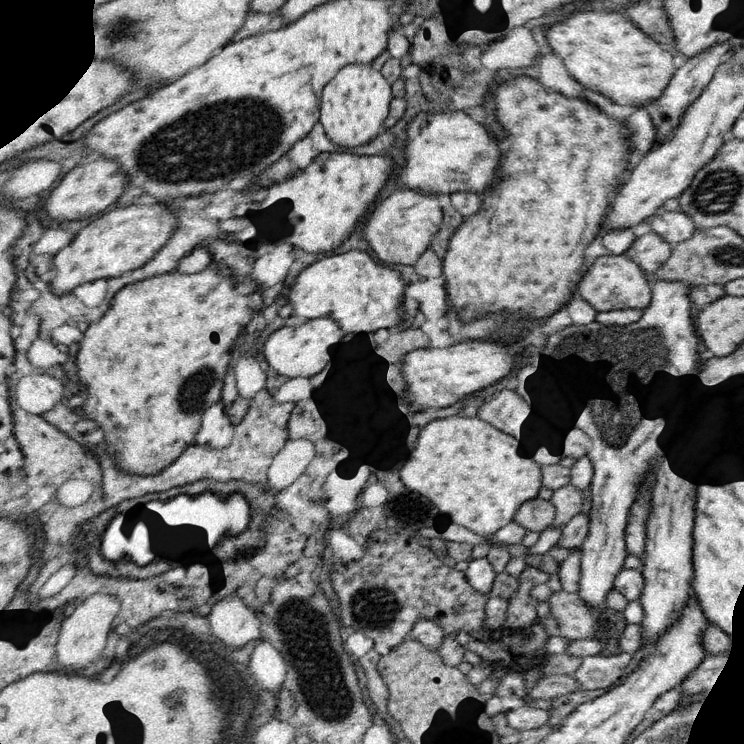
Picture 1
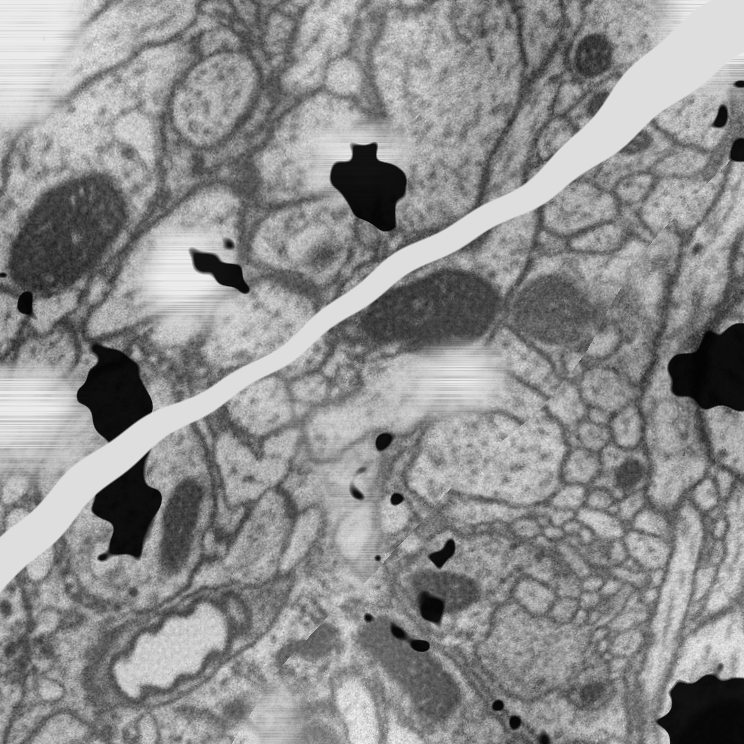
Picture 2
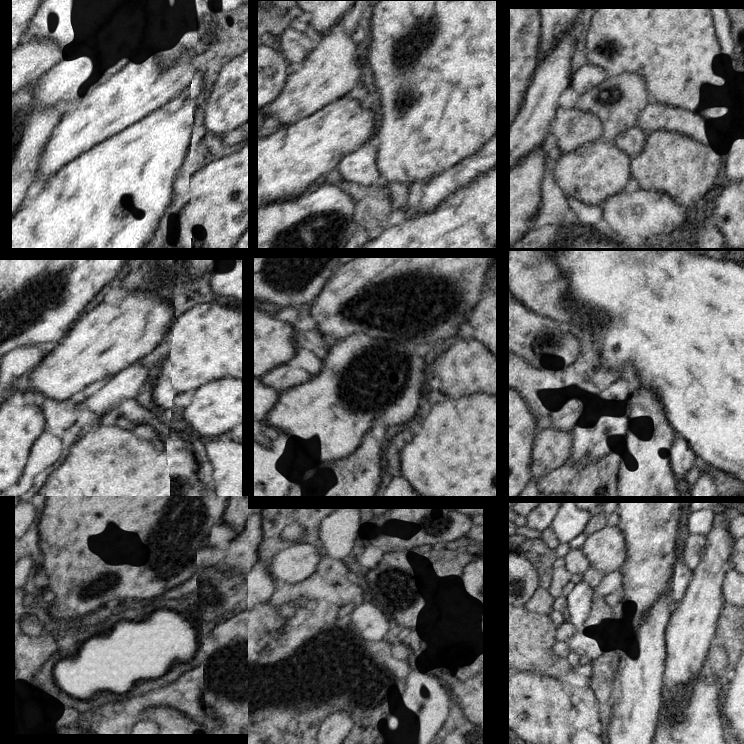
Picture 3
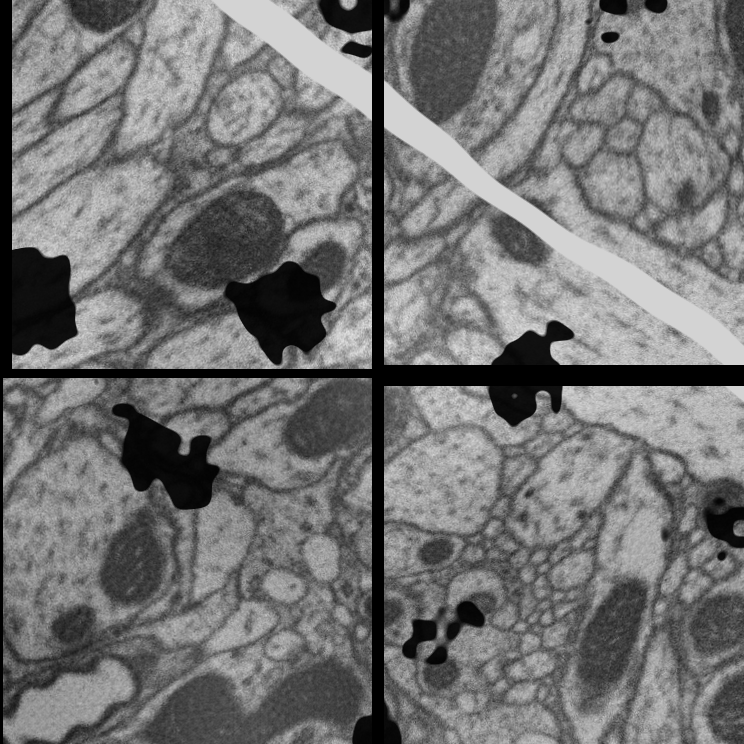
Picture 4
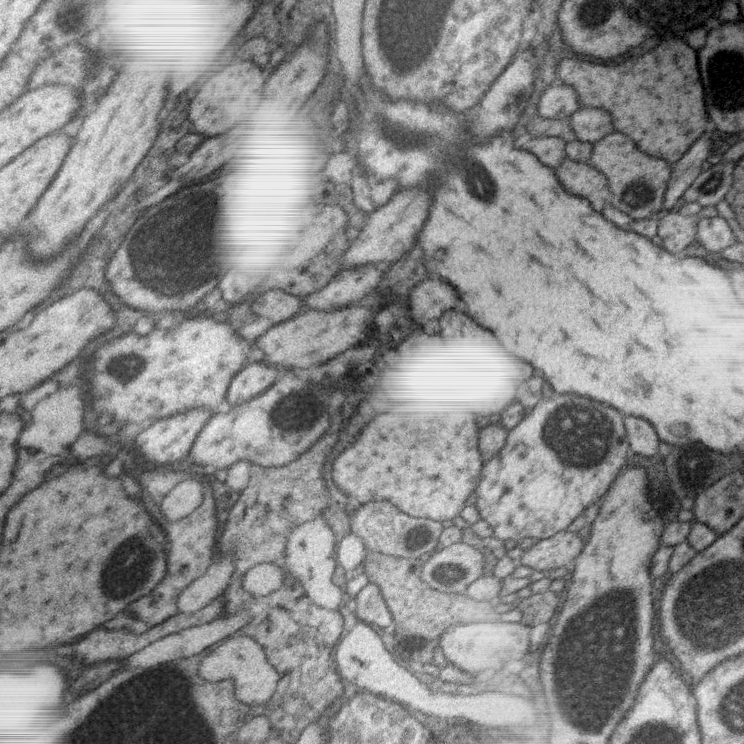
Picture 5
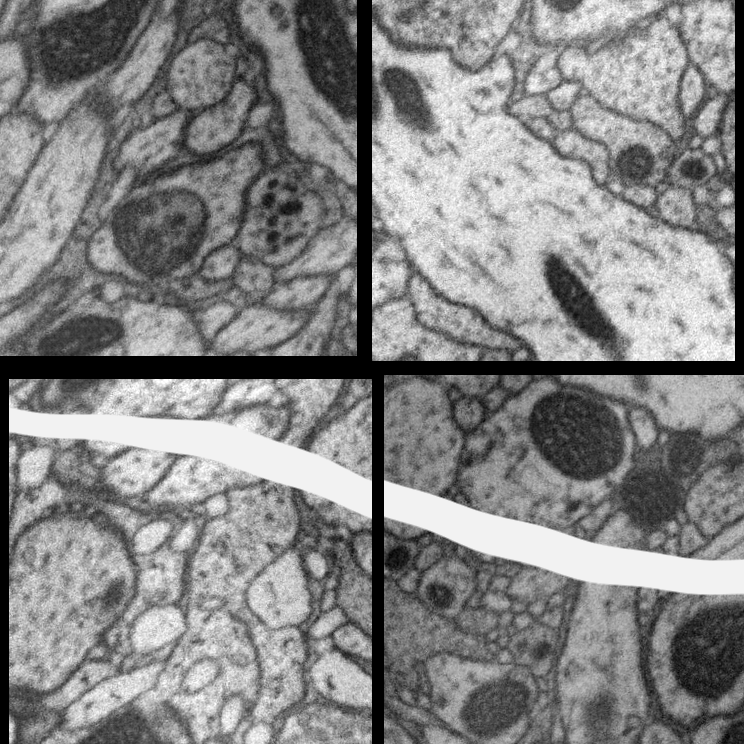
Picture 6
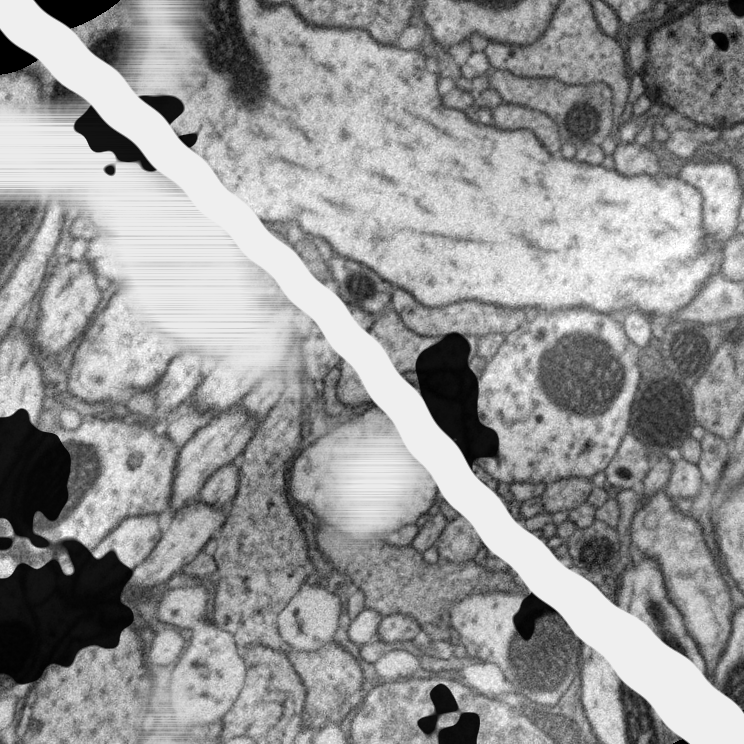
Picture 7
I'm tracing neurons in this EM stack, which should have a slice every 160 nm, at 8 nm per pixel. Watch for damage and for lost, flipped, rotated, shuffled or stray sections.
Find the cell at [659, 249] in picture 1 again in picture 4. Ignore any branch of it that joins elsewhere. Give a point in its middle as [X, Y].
[580, 145]

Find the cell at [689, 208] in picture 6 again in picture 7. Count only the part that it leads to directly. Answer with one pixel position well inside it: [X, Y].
[631, 159]

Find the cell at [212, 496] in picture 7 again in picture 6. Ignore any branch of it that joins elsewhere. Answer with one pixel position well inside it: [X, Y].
[258, 389]

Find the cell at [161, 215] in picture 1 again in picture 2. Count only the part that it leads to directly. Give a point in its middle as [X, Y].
[43, 362]

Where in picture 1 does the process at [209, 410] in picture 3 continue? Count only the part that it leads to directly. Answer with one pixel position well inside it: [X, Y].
[304, 350]

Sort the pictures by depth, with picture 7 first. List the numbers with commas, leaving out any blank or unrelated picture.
7, 6, 5, 4, 3, 2, 1

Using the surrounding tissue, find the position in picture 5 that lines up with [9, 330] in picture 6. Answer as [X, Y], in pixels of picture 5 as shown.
[21, 365]

